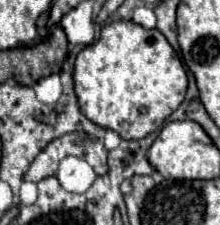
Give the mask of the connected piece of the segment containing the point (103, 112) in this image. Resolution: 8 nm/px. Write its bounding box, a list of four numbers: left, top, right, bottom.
[73,21,187,139]

